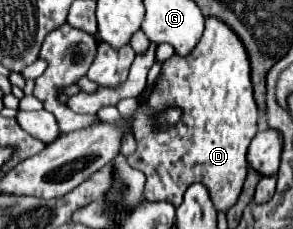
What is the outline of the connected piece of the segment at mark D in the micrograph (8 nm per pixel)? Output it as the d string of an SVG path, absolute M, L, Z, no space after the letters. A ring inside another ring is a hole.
M209 17L205 23L203 37L195 45L195 49L187 57L173 55L171 59L163 63L155 89L151 91L147 101L135 111L133 137L137 141L137 151L129 155L127 159L131 167L147 175L145 199L167 201L179 207L187 187L193 183L203 183L209 189L215 209L227 213L239 199L243 181L247 177L245 155L247 155L247 147L251 139L257 135L257 121L259 121L259 109L253 99L251 67L249 67L247 51L243 43L239 41L239 37L231 29L227 29L225 23L221 23L217 17ZM171 107L177 107L181 111L181 121L177 121L171 127L161 129L155 123L155 117L159 113L165 113Z

